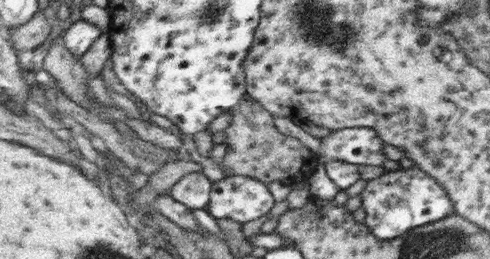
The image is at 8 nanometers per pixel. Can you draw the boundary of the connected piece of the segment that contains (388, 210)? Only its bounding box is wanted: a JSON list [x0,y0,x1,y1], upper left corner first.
[361,167,455,240]

